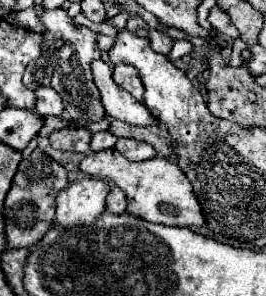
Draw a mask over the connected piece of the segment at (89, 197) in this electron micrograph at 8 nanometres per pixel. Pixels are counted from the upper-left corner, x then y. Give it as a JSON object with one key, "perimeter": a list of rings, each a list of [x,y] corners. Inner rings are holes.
{"perimeter":[[[83,178],[69,184],[55,200],[55,222],[63,228],[93,226],[105,212],[105,198],[109,190],[109,184],[97,178]]]}

